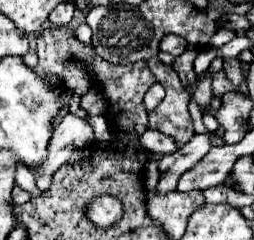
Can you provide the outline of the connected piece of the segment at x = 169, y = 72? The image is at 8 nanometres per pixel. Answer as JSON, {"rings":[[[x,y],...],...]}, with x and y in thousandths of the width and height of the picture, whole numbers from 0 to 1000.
{"rings":[[[618,233],[587,250],[587,283],[610,308],[618,342],[634,342],[657,375],[634,433],[602,467],[587,467],[587,533],[665,558],[697,575],[697,592],[736,592],[768,558],[760,500],[736,458],[736,375],[720,367],[697,300],[673,275],[650,275]]]}

